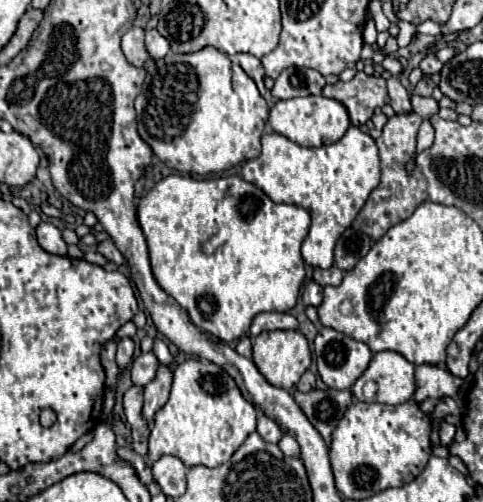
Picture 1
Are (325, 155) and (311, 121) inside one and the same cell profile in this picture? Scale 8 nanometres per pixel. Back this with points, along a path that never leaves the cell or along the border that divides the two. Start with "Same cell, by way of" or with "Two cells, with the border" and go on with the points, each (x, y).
Two cells, with the border (273, 131), (276, 134), (286, 136), (288, 140), (292, 140), (292, 142), (300, 146), (320, 147), (338, 142), (351, 125)

